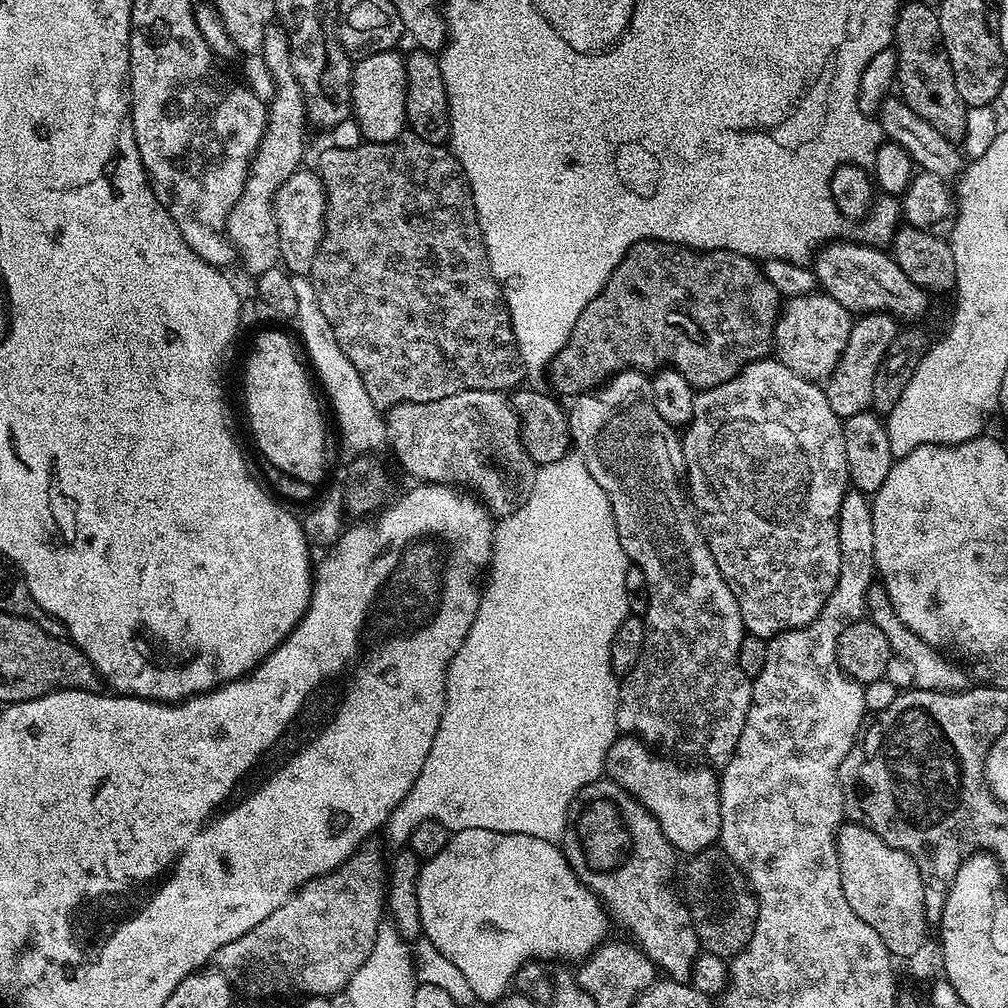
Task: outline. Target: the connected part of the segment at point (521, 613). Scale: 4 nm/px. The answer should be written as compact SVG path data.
M565 458L550 462L537 467L533 489L526 504L500 525L495 529L492 538L492 563L480 593L478 614L470 630L465 634L458 654L454 654L448 667L448 677L444 683L444 713L440 719L438 734L434 734L430 754L426 754L426 762L414 786L390 814L386 825L388 840L396 850L403 849L409 843L411 832L425 820L441 821L452 834L477 828L555 841L566 827L568 808L572 804L572 799L587 784L601 779L604 759L608 756L610 746L618 738L616 711L620 701L620 684L616 673L612 670L612 643L614 634L618 634L618 626L622 626L622 622L630 614L626 602L626 574L630 561L622 550L622 542L618 538L616 519L608 495L604 493L602 486L598 486L598 482L594 482L583 460Z

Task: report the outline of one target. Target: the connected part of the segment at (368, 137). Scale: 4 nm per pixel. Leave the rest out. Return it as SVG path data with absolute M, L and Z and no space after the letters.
M399 51L375 52L359 57L352 72L352 100L350 112L365 141L388 144L399 140L406 132L406 66Z

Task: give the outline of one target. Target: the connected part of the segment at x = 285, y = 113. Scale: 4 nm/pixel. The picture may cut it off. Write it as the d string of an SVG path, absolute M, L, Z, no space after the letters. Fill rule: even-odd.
M279 22L269 23L264 41L262 42L262 55L269 72L273 76L274 96L268 104L268 128L260 139L260 147L256 149L256 155L248 169L248 177L244 183L242 194L234 206L234 210L228 215L226 238L236 249L239 263L244 263L244 268L252 278L261 276L266 270L277 267L280 259L280 239L278 238L278 226L274 215L274 201L276 191L284 185L295 172L301 171L300 159L304 156L304 128L308 124L308 115L304 109L304 95L298 86L298 80L294 78L294 68L290 66L290 42L288 33L283 24Z

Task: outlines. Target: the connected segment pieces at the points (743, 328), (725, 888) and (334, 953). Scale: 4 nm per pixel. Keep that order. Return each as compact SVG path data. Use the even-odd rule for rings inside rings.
M656 242L636 244L624 257L624 261L613 270L606 286L588 305L586 311L577 315L576 325L570 329L568 341L565 342L560 353L556 355L546 369L546 377L548 376L549 382L562 395L568 396L567 398L575 398L599 388L617 372L631 370L643 374L652 374L666 367L673 368L678 374L682 374L682 378L686 378L686 382L692 384L693 389L714 388L737 376L747 364L753 364L755 360L763 360L769 355L770 341L773 339L773 332L781 309L782 297L778 290L764 276L761 265L750 256L739 256L733 252L701 254L696 250L685 250L679 246L661 246Z
M719 846L697 852L689 860L692 861L689 862L688 869L684 872L682 900L690 914L694 930L700 939L700 947L707 955L709 952L712 956L725 956L725 958L737 956L750 942L758 918L756 896L748 884L748 879L741 874L740 867Z
M383 863L382 865L360 864L356 868L356 872L344 871L327 872L306 881L303 888L293 892L292 897L285 904L278 906L278 910L274 910L274 914L270 914L262 923L251 929L246 939L241 938L236 941L231 949L233 952L228 964L233 968L232 974L230 973L231 983L237 989L240 987L246 995L253 996L256 1000L262 999L263 996L292 996L295 992L301 992L304 996L332 996L335 992L343 993L347 989L350 978L356 973L358 966L362 966L362 962L366 962L366 958L370 958L370 950L374 946L376 935L382 923L380 910L382 912L386 906L386 868Z

